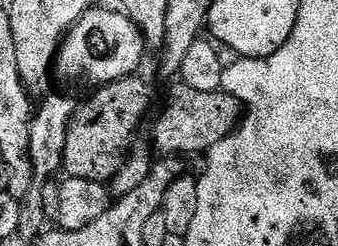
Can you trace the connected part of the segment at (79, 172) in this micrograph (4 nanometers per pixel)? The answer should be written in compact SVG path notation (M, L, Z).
M140 76L122 78L100 85L87 103L75 111L65 140L62 173L69 178L84 178L106 183L115 177L136 141L135 133L151 106L151 86Z

